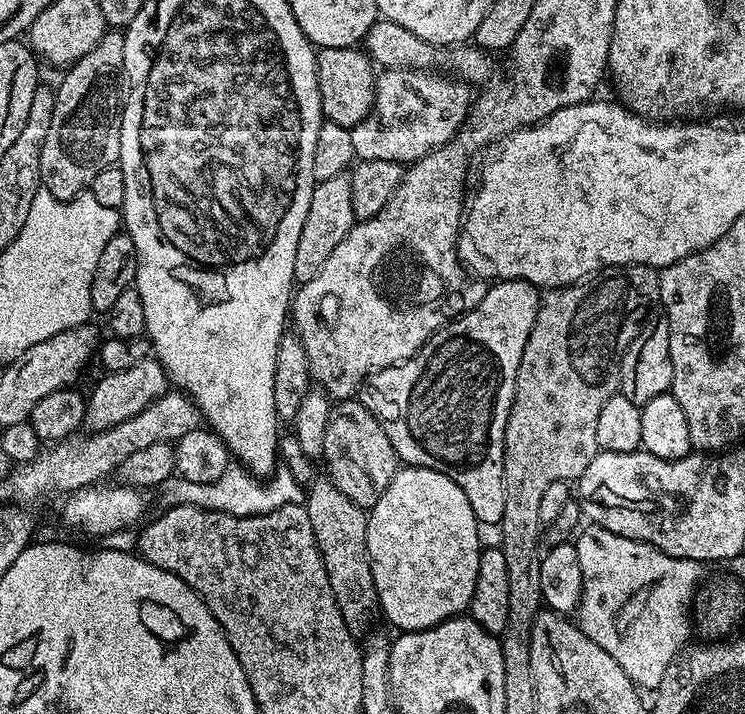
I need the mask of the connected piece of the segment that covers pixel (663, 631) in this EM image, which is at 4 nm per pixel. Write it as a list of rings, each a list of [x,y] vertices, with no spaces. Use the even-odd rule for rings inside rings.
[[[586,528],[583,529],[584,544],[582,543],[580,553],[584,579],[584,592],[581,594],[578,607],[580,629],[594,642],[598,642],[598,646],[602,646],[602,650],[606,650],[606,654],[610,654],[610,658],[614,658],[614,662],[622,666],[622,670],[626,670],[626,674],[637,688],[655,690],[660,687],[668,667],[685,647],[688,624],[690,628],[688,599],[691,596],[693,599],[701,583],[701,565],[695,560],[674,558],[654,545],[644,543],[643,540],[622,538],[605,528]]]

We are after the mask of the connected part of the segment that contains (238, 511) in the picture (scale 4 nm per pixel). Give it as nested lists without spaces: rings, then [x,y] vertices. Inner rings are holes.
[[[240,464],[231,465],[223,472],[222,478],[208,483],[192,482],[190,479],[182,479],[178,474],[174,474],[160,485],[158,494],[161,494],[166,502],[165,505],[169,507],[194,505],[196,508],[226,513],[232,517],[254,517],[280,509],[282,506],[304,504],[306,500],[303,485],[300,486],[295,476],[284,466],[277,467],[266,481],[262,481]]]

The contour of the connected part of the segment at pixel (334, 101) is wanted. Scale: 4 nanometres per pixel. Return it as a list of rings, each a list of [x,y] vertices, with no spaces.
[[[321,48],[316,54],[320,111],[324,120],[353,128],[373,111],[377,69],[367,52],[355,48]]]

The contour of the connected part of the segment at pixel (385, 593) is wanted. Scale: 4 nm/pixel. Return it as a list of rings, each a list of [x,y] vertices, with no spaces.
[[[404,466],[397,471],[396,477],[390,482],[390,486],[386,486],[382,498],[378,498],[376,505],[368,512],[368,529],[366,530],[366,546],[368,547],[368,557],[370,558],[370,570],[374,574],[378,608],[382,616],[384,612],[385,618],[396,627],[396,630],[400,632],[426,630],[427,628],[438,626],[444,620],[451,620],[469,611],[474,598],[474,582],[478,578],[478,558],[482,551],[480,531],[482,531],[482,528],[477,521],[474,510],[470,506],[470,498],[466,498],[462,486],[458,486],[458,482],[454,482],[454,478],[446,478],[446,474],[429,468]]]

